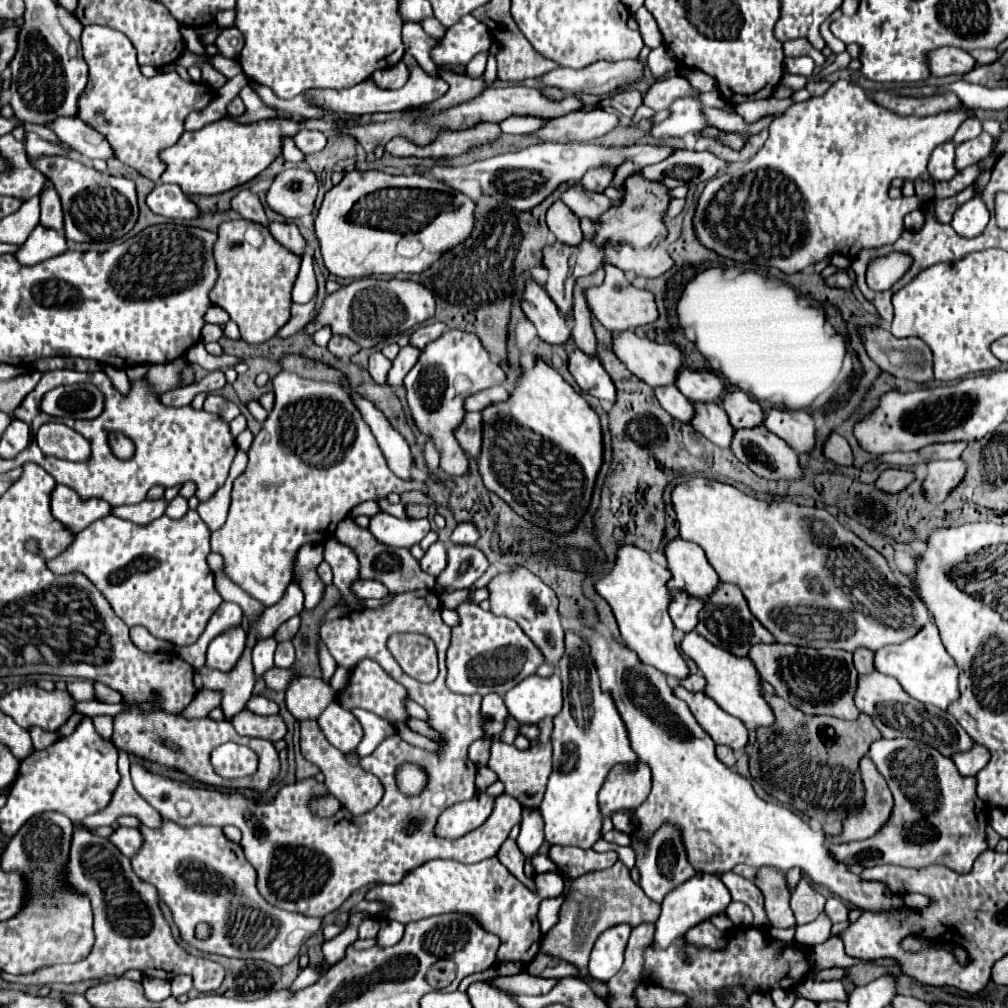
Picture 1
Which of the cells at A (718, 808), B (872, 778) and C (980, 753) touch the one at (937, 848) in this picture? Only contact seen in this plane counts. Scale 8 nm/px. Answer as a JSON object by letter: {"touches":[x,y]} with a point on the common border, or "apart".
{"A":{"touches":[836,858]},"B":{"touches":[889,814]},"C":{"touches":[958,771]}}

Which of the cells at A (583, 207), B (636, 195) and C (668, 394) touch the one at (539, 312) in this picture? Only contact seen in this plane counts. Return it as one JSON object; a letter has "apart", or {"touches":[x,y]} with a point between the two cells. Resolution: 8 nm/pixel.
{"A":"apart","B":{"touches":[554,302]},"C":"apart"}

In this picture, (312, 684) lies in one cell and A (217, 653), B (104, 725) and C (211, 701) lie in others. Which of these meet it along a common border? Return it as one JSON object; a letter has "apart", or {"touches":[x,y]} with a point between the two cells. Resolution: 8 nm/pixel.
{"A":"apart","B":"apart","C":"apart"}

